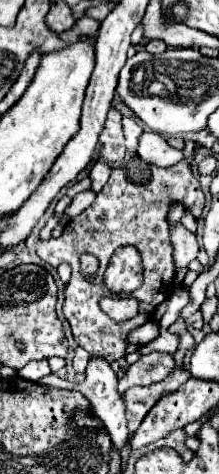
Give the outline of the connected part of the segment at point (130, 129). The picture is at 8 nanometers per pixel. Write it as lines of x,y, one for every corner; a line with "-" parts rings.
122,117
122,131
124,131
124,137
126,137
126,149
136,151
138,137
142,135
142,127
130,117

